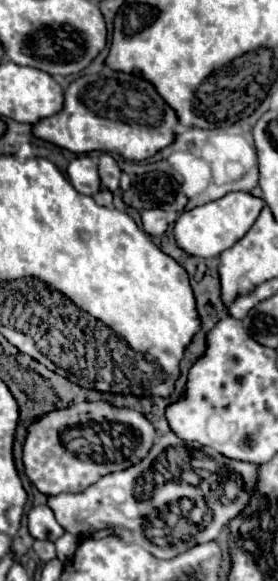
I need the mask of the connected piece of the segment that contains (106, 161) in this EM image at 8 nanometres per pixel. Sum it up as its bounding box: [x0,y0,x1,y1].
[99,154,121,192]

